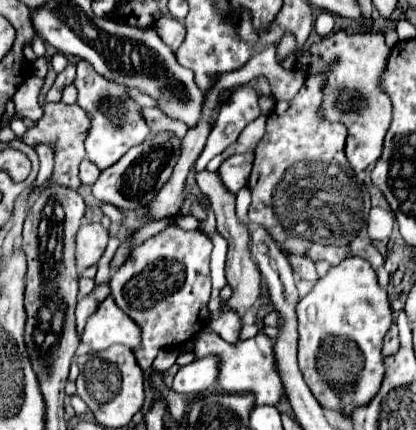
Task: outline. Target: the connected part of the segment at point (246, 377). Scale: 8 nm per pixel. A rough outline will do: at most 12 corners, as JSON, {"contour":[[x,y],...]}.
{"contour":[[203,329],[195,358],[217,356],[223,392],[277,404],[273,340],[259,332],[237,346]]}

